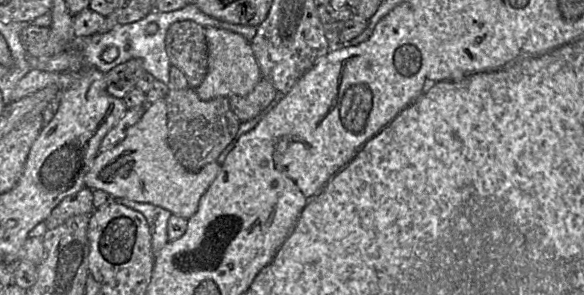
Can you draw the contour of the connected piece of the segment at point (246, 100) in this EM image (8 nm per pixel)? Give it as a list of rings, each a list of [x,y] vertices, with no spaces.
[[[262,77],[248,95],[232,95],[228,97],[228,102],[238,119],[241,122],[247,122],[269,107],[275,99],[276,92],[274,86]]]

